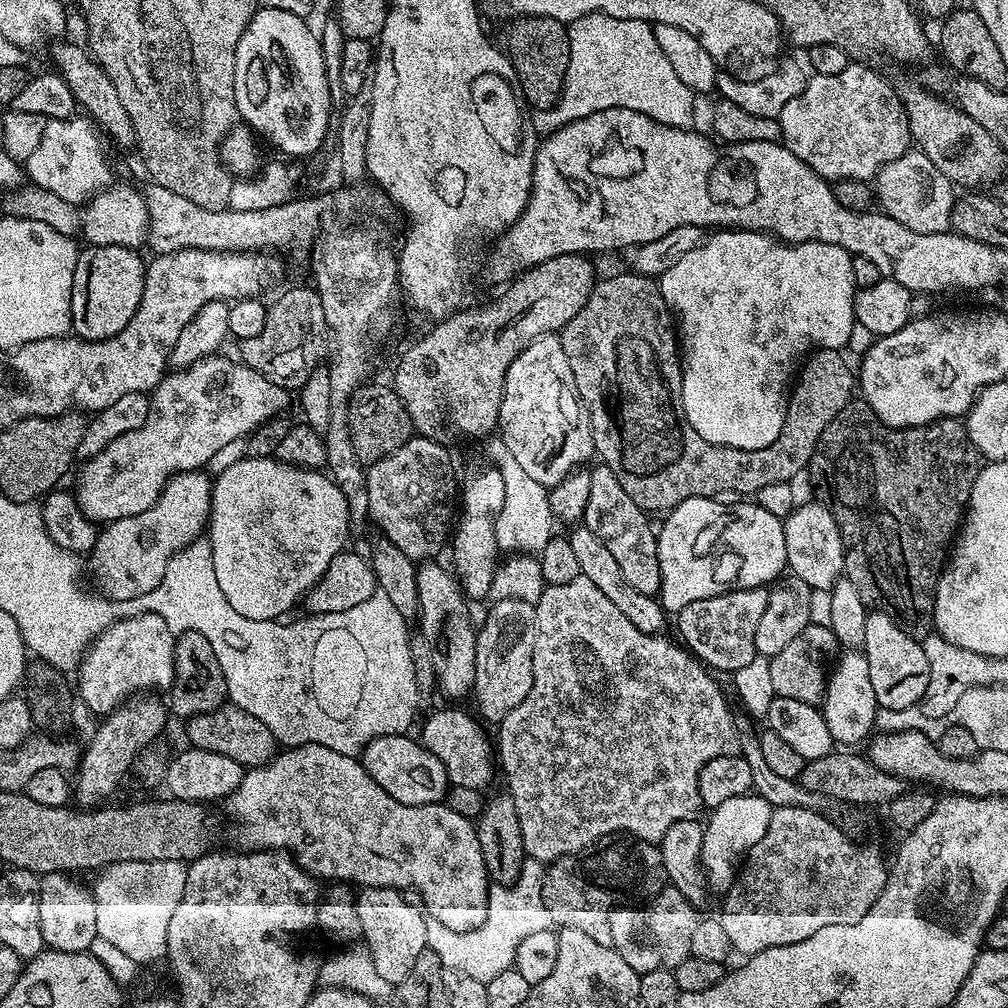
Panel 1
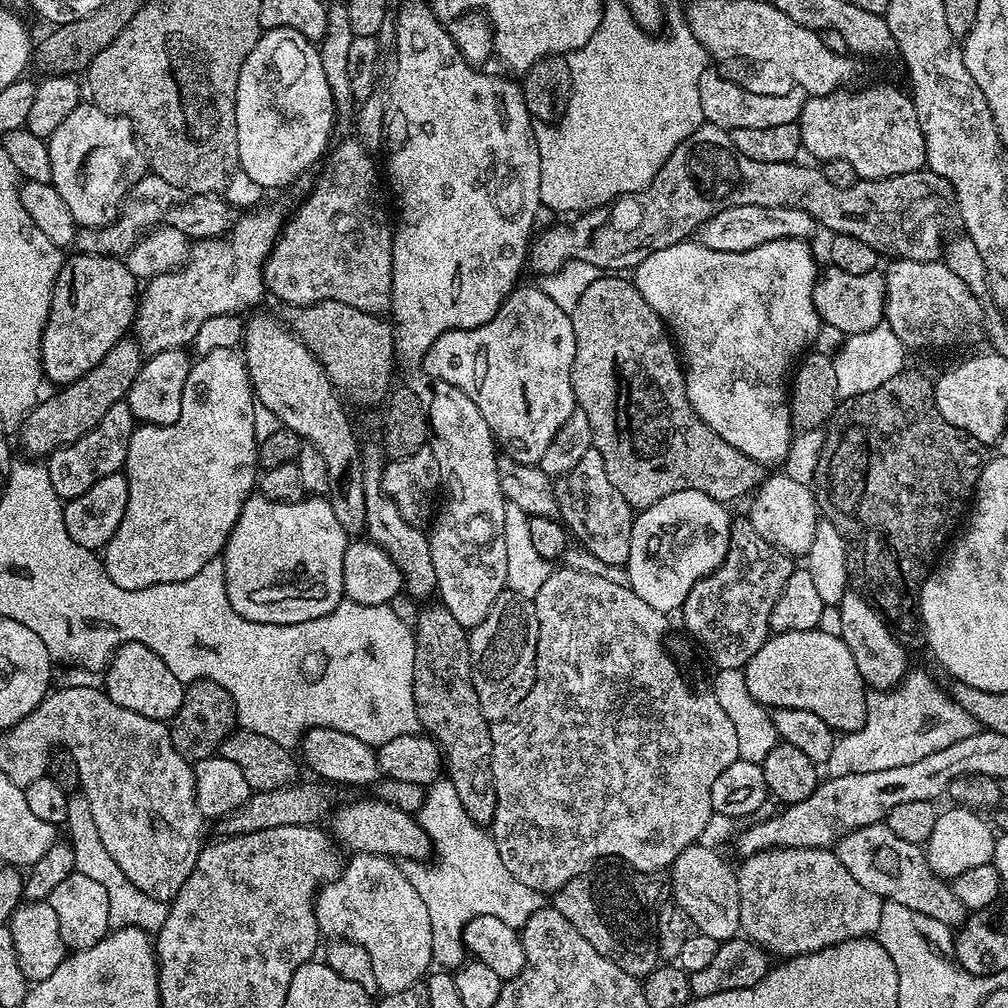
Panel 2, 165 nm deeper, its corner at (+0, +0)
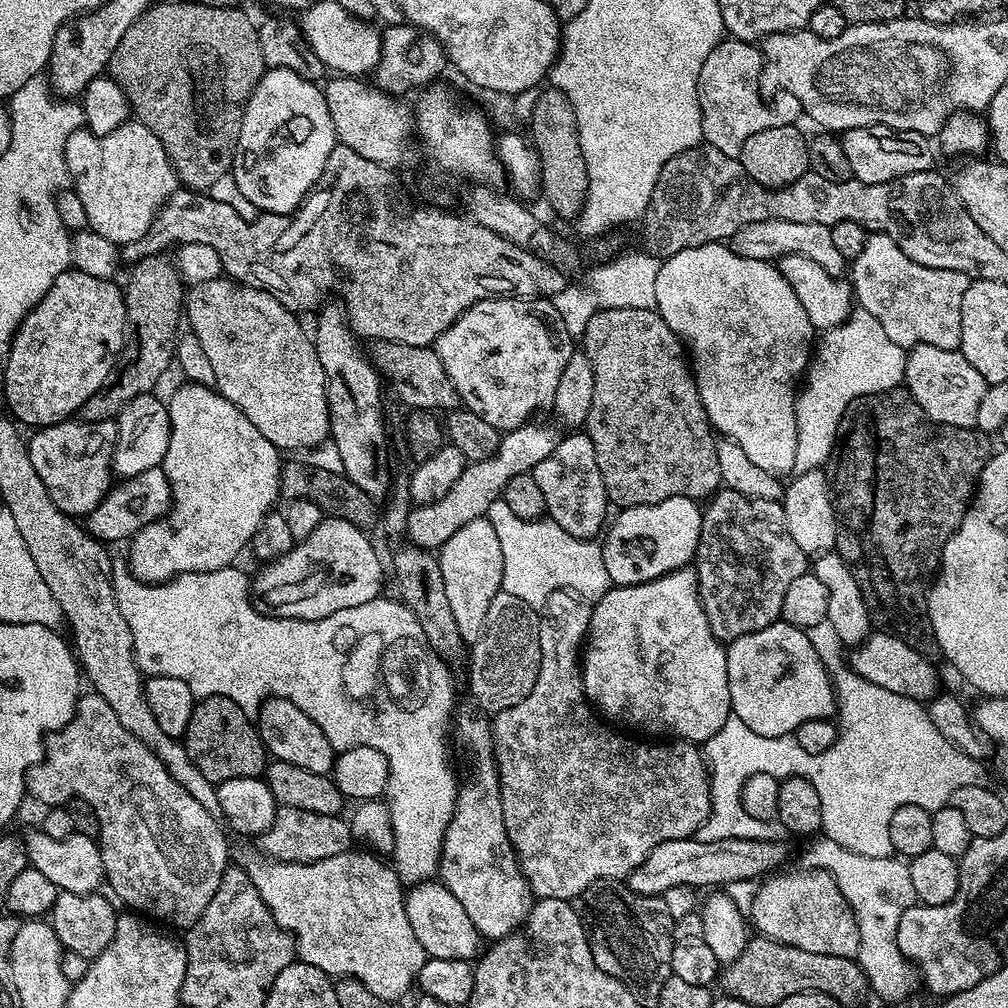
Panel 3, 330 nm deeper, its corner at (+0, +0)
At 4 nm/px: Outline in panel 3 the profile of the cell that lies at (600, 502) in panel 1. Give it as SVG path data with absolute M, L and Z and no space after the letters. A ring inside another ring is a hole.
M578 430L567 433L555 447L553 454L532 469L531 476L542 491L549 519L571 537L592 540L599 531L603 531L608 520L606 514L610 509L610 501L601 471L598 470L594 444L586 432Z

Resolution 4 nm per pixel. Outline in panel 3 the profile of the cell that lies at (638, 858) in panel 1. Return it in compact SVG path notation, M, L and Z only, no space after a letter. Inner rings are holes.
M611 879L586 886L578 898L578 911L588 934L594 962L610 978L618 978L638 1002L655 1005L662 986L672 975L673 913L668 913L664 896L643 896L628 888L627 883Z

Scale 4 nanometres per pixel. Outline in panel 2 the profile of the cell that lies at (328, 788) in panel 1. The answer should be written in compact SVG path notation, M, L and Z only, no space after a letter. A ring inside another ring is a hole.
M375 798L352 800L349 804L341 803L330 817L331 835L337 845L349 853L374 854L405 860L427 861L433 855L432 839L422 830L419 819L411 812L403 812L386 802Z

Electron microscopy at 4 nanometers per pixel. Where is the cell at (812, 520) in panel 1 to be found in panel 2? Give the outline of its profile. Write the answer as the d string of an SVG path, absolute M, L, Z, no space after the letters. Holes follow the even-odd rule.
M783 474L769 475L762 481L751 497L752 509L746 512L746 519L775 548L780 548L793 558L807 557L810 546L814 542L816 526L822 516L816 506L813 489L802 482L794 482L794 478Z

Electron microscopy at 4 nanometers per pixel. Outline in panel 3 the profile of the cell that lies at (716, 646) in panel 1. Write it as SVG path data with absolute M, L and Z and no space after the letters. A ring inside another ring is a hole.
M721 487L707 504L702 512L700 545L696 548L694 567L700 583L700 601L706 610L706 622L710 622L710 630L721 642L729 642L754 634L781 619L786 589L794 578L802 578L802 574L809 571L810 556L800 549L798 542L794 542L786 527L786 514L780 500L763 500L733 488Z

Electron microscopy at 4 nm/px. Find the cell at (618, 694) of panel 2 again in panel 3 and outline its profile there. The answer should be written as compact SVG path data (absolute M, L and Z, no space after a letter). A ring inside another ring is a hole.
M555 592L550 594L550 598L544 603L542 615L540 616L540 669L538 670L538 678L534 682L534 690L530 690L530 694L526 694L526 698L522 698L522 702L518 702L514 706L510 706L506 710L495 713L491 717L492 726L492 751L496 758L496 772L500 776L500 797L502 798L502 814L506 822L506 834L512 843L512 849L516 851L516 859L520 862L520 869L524 871L526 882L532 888L533 897L545 900L546 898L558 898L559 900L575 901L586 890L586 886L596 883L598 880L607 880L609 878L627 878L633 870L641 862L648 857L650 850L654 850L654 846L658 846L662 842L670 842L671 840L686 840L695 837L700 831L700 827L708 821L708 815L712 812L712 785L710 783L710 769L705 761L703 751L695 744L687 742L660 742L664 744L639 744L636 740L627 740L624 736L619 736L616 732L611 732L607 728L609 725L590 707L585 694L584 683L580 677L582 667L582 645L585 643L588 635L588 623L592 617L591 607L579 596L569 592Z

